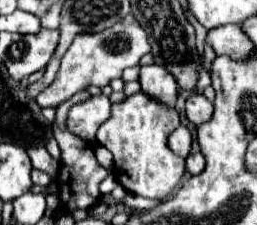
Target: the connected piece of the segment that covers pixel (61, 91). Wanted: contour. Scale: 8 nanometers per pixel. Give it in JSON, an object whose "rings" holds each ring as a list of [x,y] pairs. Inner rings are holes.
{"rings":[[[125,17],[123,21],[115,23],[113,27],[93,33],[93,35],[79,35],[63,55],[63,63],[59,67],[59,73],[55,81],[43,89],[37,95],[39,107],[59,107],[63,101],[67,101],[77,91],[83,91],[91,85],[105,87],[111,79],[119,79],[123,69],[139,65],[139,59],[149,53],[151,47],[147,43],[147,33],[139,27],[139,23],[133,17]]]}

